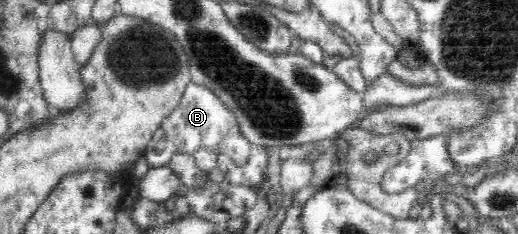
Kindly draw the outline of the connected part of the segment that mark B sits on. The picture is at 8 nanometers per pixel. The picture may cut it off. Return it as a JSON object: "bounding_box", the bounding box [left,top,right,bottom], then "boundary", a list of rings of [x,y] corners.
{"bounding_box":[143,82,252,168],"boundary":[[[194,82],[188,84],[179,104],[155,131],[154,138],[146,146],[143,156],[152,168],[167,165],[176,153],[193,154],[198,149],[214,151],[216,155],[226,155],[238,164],[244,165],[250,159],[252,145],[240,130],[240,124],[234,112],[208,86]]]}

